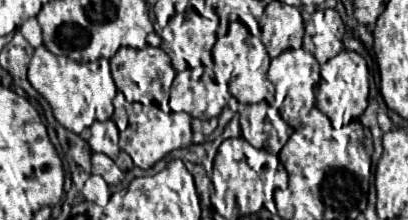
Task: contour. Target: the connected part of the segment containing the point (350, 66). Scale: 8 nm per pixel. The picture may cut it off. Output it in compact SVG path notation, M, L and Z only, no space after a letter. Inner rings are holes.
M341 50L321 66L321 78L325 84L319 84L317 108L327 114L333 128L339 129L363 114L369 104L369 69L357 52Z

